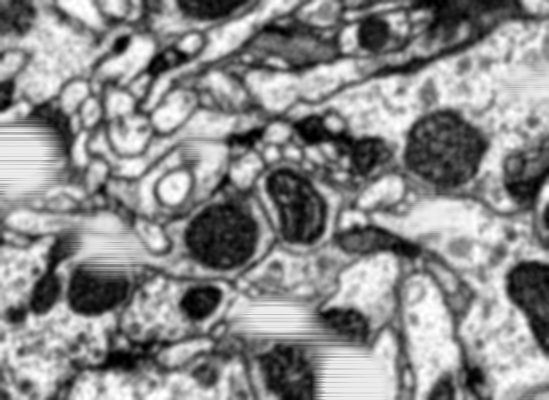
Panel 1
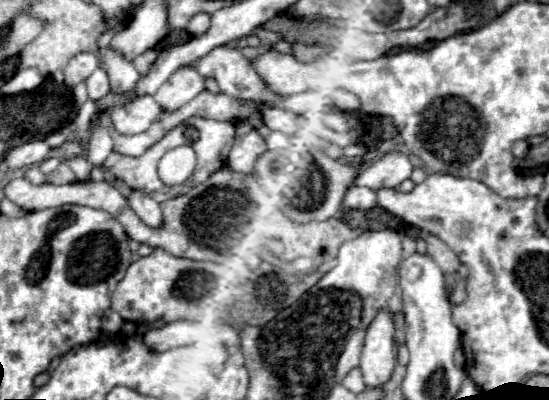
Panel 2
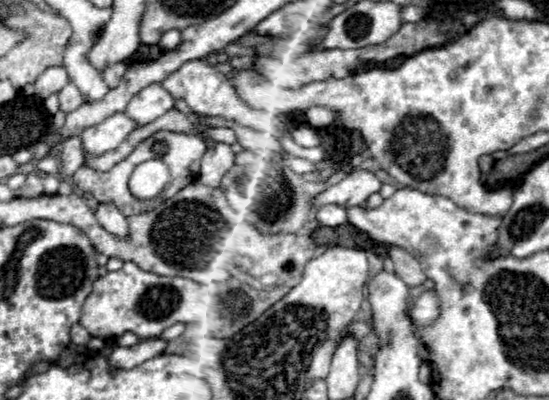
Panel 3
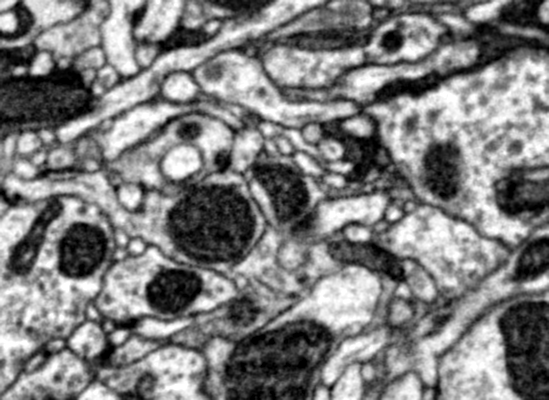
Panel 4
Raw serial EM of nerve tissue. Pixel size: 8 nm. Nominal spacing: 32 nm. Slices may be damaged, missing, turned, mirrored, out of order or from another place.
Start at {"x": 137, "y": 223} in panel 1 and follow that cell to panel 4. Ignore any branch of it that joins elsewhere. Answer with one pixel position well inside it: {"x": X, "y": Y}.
{"x": 133, "y": 198}

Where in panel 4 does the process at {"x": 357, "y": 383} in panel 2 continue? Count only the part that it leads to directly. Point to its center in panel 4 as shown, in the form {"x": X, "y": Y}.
{"x": 321, "y": 397}

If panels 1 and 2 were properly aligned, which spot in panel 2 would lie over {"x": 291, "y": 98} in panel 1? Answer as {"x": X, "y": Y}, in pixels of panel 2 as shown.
{"x": 298, "y": 84}

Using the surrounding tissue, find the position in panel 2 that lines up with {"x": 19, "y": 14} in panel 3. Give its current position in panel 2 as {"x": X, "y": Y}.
{"x": 48, "y": 0}

